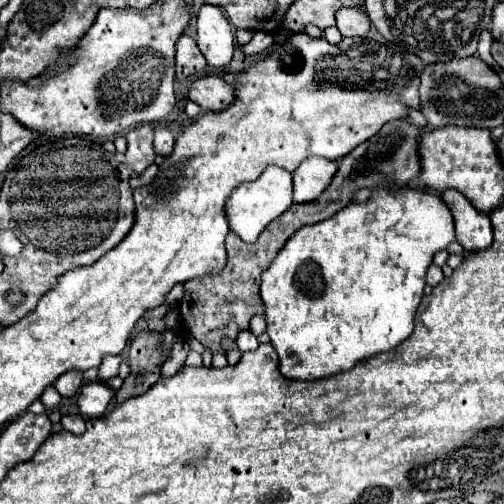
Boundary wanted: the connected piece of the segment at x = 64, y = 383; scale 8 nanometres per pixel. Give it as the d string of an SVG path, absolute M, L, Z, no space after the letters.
M65 372L57 382L55 382L55 388L57 392L63 396L63 398L73 398L77 394L77 390L81 388L81 372Z

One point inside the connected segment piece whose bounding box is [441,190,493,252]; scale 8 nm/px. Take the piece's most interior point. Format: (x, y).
(473, 229)

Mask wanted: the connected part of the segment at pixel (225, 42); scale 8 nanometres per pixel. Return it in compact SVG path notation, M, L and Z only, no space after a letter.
M205 4L197 14L197 46L213 68L223 68L233 58L233 32L221 8Z

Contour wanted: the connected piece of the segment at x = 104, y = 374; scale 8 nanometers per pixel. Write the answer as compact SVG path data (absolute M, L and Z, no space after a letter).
M103 356L103 362L99 366L99 378L109 380L109 378L117 376L119 364L121 364L121 356Z

